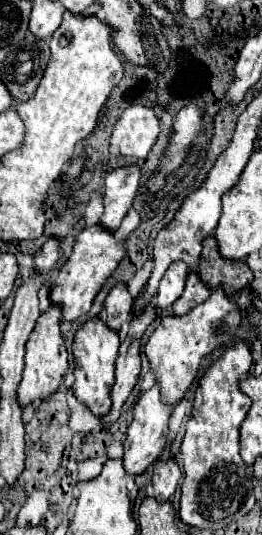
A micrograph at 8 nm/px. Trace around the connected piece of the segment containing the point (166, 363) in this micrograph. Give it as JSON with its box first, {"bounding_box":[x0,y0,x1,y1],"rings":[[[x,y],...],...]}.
{"bounding_box":[145,288,241,406],"rings":[[[215,288],[211,296],[185,316],[163,316],[149,342],[145,344],[145,356],[153,370],[155,382],[161,388],[161,402],[167,406],[179,404],[185,396],[189,384],[197,376],[201,360],[219,346],[231,344],[235,340],[235,330],[239,328],[241,314],[237,304],[225,296],[223,288]]]}

